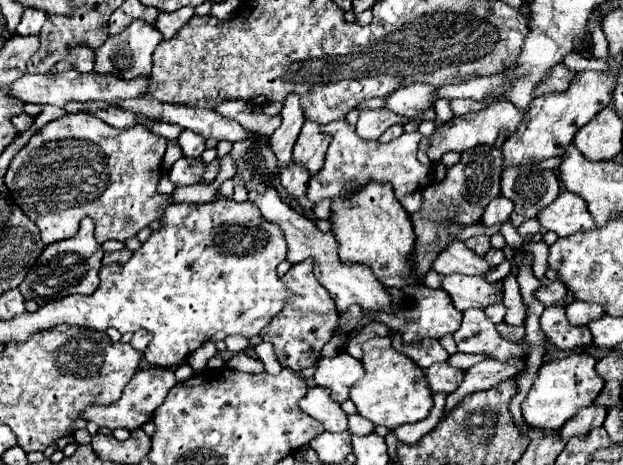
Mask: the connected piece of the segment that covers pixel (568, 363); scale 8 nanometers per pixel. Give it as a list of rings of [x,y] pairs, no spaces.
[[[574,353],[566,359],[554,359],[550,363],[544,363],[538,371],[538,377],[522,403],[522,417],[530,427],[548,427],[548,429],[560,429],[564,421],[568,421],[580,407],[590,405],[600,389],[602,379],[594,371],[596,359],[588,353]]]

